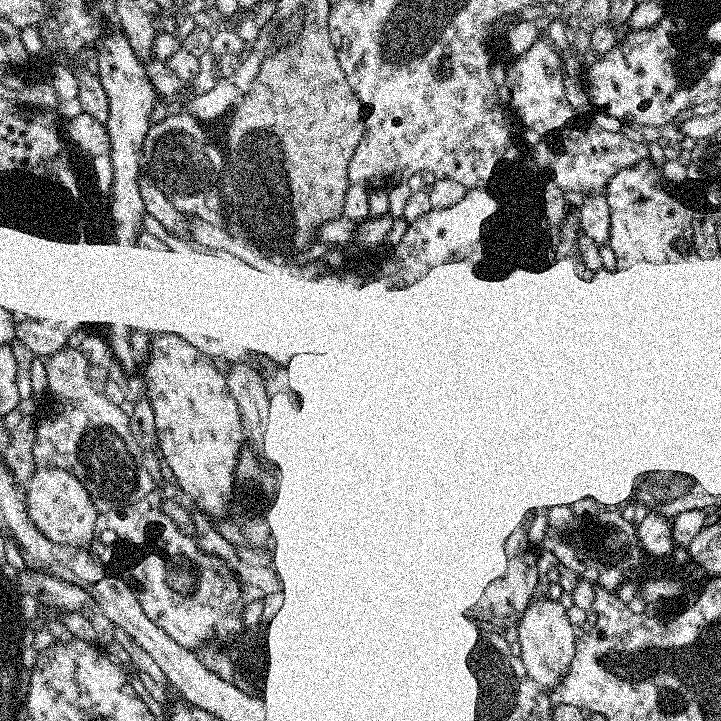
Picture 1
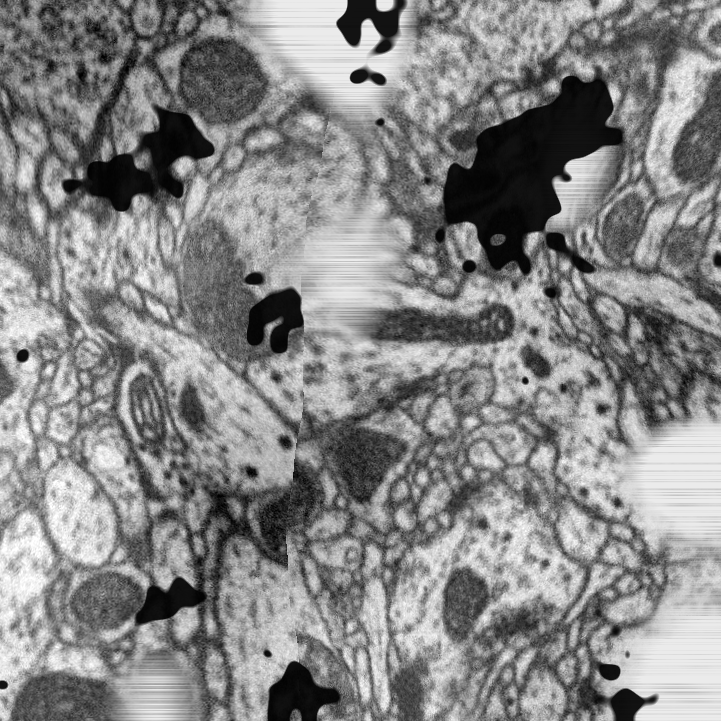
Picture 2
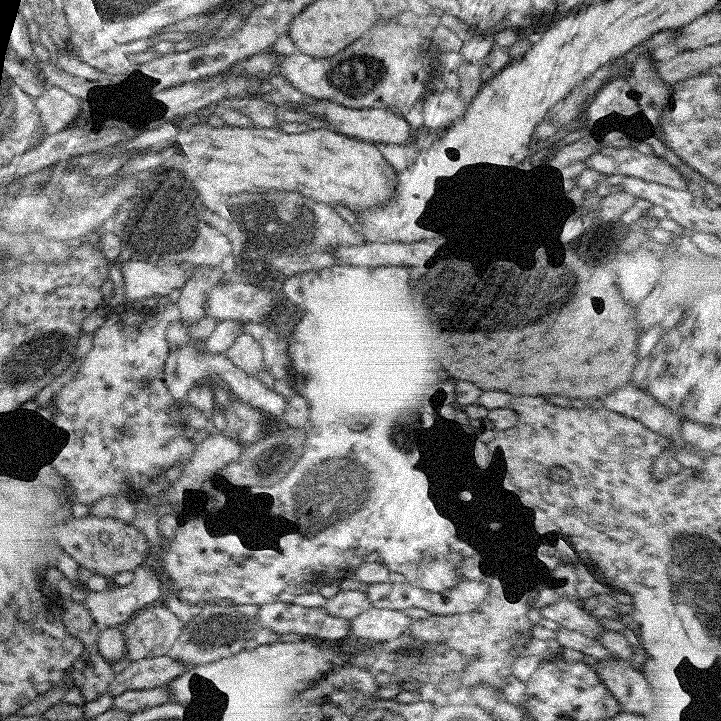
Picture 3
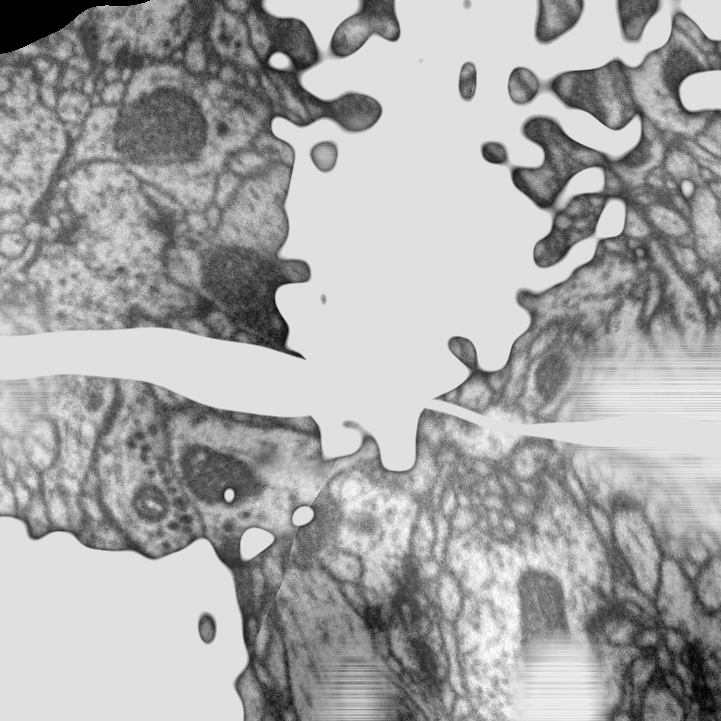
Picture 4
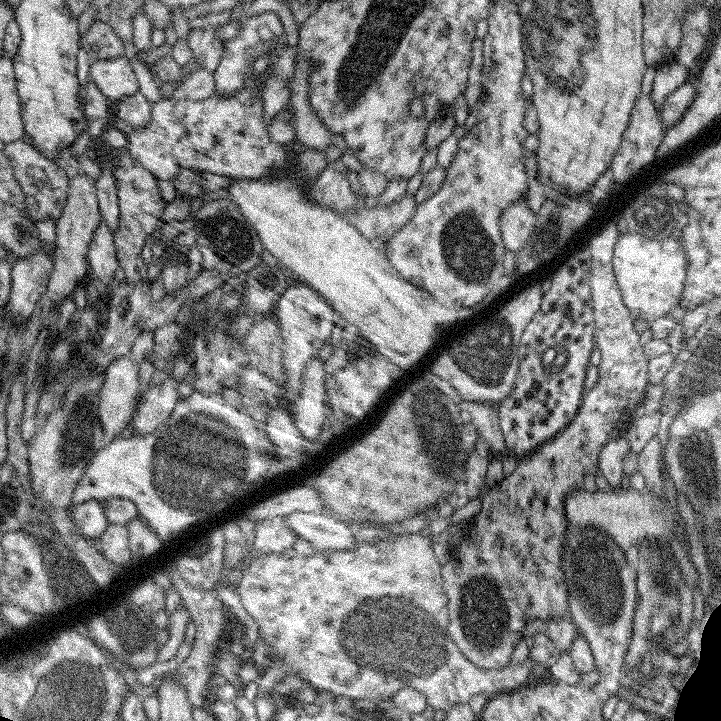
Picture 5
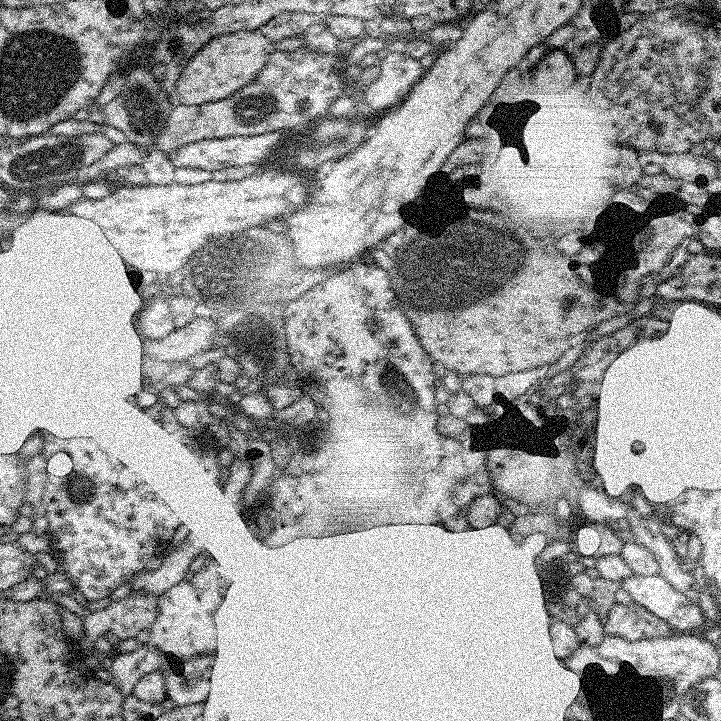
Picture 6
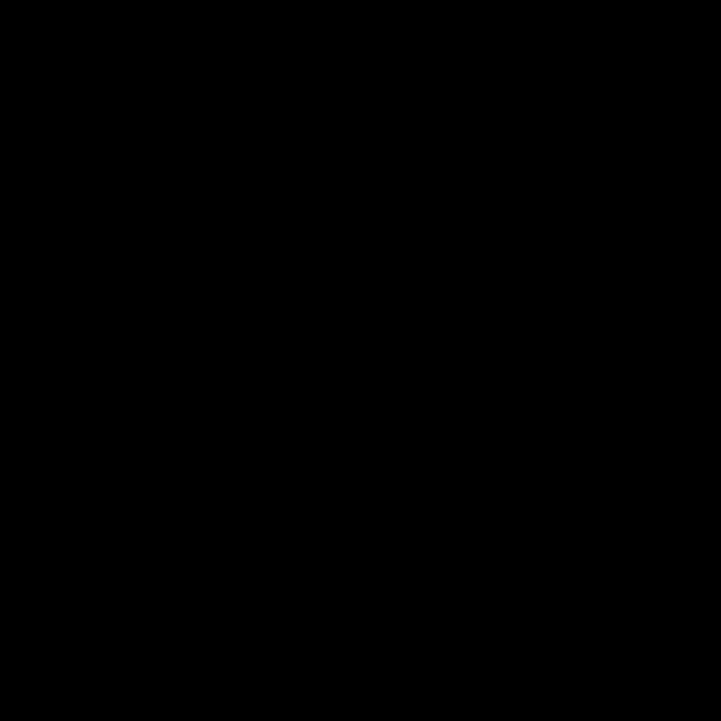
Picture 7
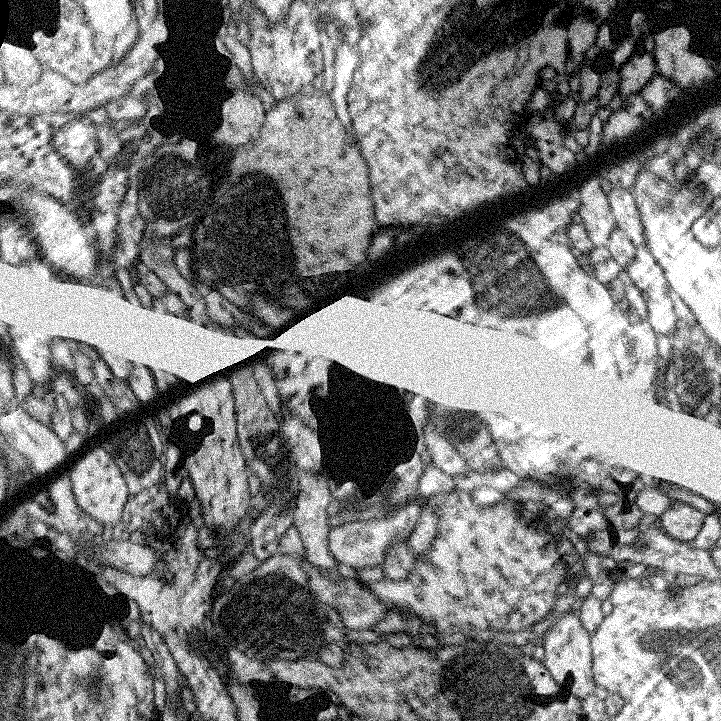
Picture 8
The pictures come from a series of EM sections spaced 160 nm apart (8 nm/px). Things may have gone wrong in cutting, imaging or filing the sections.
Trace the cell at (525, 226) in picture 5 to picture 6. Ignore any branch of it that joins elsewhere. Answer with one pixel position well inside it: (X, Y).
(157, 323)

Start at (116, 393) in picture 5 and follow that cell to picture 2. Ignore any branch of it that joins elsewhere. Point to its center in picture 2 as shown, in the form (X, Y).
(632, 289)

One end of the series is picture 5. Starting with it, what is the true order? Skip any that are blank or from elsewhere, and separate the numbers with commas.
5, 4, 2, 6, 3, 8, 1

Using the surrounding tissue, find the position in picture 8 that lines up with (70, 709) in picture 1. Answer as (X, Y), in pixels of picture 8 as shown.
(90, 670)

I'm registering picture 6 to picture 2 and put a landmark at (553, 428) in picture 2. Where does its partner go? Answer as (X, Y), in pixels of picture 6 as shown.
(270, 534)

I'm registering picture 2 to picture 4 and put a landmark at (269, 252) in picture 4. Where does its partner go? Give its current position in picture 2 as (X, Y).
(233, 259)

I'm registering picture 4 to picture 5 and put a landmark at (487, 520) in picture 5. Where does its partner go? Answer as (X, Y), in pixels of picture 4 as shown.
(167, 270)

